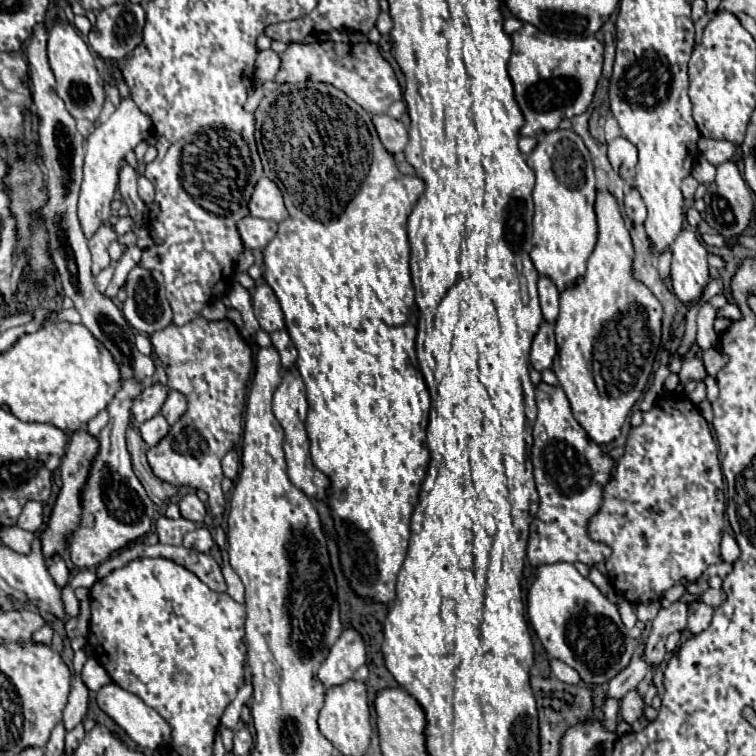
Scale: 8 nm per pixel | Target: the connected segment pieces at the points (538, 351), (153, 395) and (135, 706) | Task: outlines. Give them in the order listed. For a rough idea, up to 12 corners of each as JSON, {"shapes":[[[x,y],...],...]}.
{"shapes":[[[543,320],[533,344],[531,366],[551,368],[557,354],[553,324]],[[159,382],[143,388],[133,400],[135,422],[159,414],[167,386]],[[111,682],[97,702],[141,748],[169,742],[171,726]]]}

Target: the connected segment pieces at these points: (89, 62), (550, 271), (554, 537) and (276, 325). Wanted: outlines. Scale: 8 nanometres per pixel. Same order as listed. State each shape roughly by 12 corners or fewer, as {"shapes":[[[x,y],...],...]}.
{"shapes":[[[57,18],[47,56],[73,118],[97,122],[103,78],[73,24]],[[573,130],[547,132],[535,172],[533,250],[559,290],[597,242],[595,174]],[[535,386],[531,566],[595,566],[587,522],[613,458],[561,386]],[[267,284],[253,288],[255,316],[265,332],[285,330],[281,306]]]}

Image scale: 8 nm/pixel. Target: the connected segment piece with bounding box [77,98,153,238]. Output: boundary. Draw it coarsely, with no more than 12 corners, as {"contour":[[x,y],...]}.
{"contour":[[131,98],[85,144],[85,238],[113,214],[125,154],[153,122]]}

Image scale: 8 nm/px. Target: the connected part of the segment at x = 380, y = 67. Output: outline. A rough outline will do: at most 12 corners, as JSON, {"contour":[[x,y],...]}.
{"contour":[[289,42],[277,84],[327,82],[371,116],[403,98],[375,42]]}

